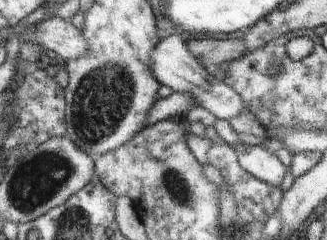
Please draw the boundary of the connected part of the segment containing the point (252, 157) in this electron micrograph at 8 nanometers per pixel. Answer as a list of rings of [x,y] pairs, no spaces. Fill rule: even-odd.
[[[260,145],[248,147],[242,153],[237,152],[237,159],[243,171],[270,185],[280,186],[286,175],[286,168],[275,153]]]

